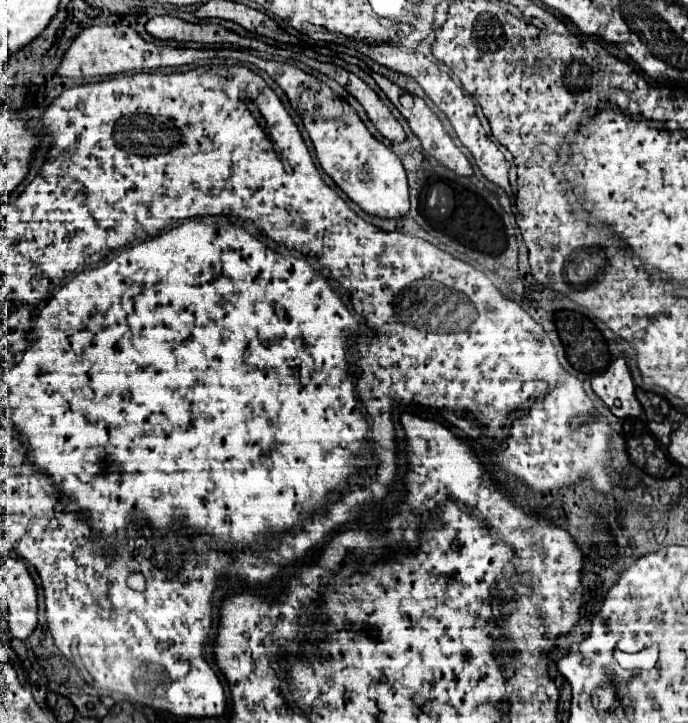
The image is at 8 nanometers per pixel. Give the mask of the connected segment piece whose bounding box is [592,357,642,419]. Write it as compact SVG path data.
M622 357L616 359L606 373L592 379L592 391L618 419L642 415L642 405L634 395L632 375Z

